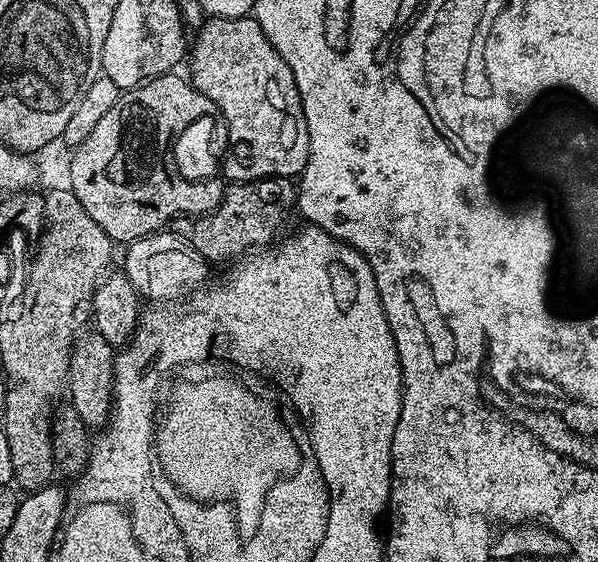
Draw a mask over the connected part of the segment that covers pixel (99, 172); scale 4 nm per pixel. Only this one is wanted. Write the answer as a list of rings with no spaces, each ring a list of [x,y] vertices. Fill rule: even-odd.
[[[143,84],[121,91],[118,102],[90,130],[90,138],[75,145],[71,155],[71,191],[82,202],[86,214],[114,242],[140,240],[171,225],[178,216],[213,212],[226,191],[225,181],[220,178],[185,178],[176,169],[176,160],[168,148],[148,148],[148,88]]]

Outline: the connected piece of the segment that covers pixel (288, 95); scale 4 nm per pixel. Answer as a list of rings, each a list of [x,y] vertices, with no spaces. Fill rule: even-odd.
[[[251,15],[238,18],[214,16],[205,19],[195,33],[196,41],[190,44],[192,76],[190,83],[210,102],[214,102],[217,113],[228,123],[228,144],[240,163],[240,169],[232,168],[227,179],[232,182],[263,180],[265,178],[296,178],[303,172],[308,161],[308,127],[304,107],[294,82],[290,66],[270,46],[270,38],[262,34],[262,26]]]

